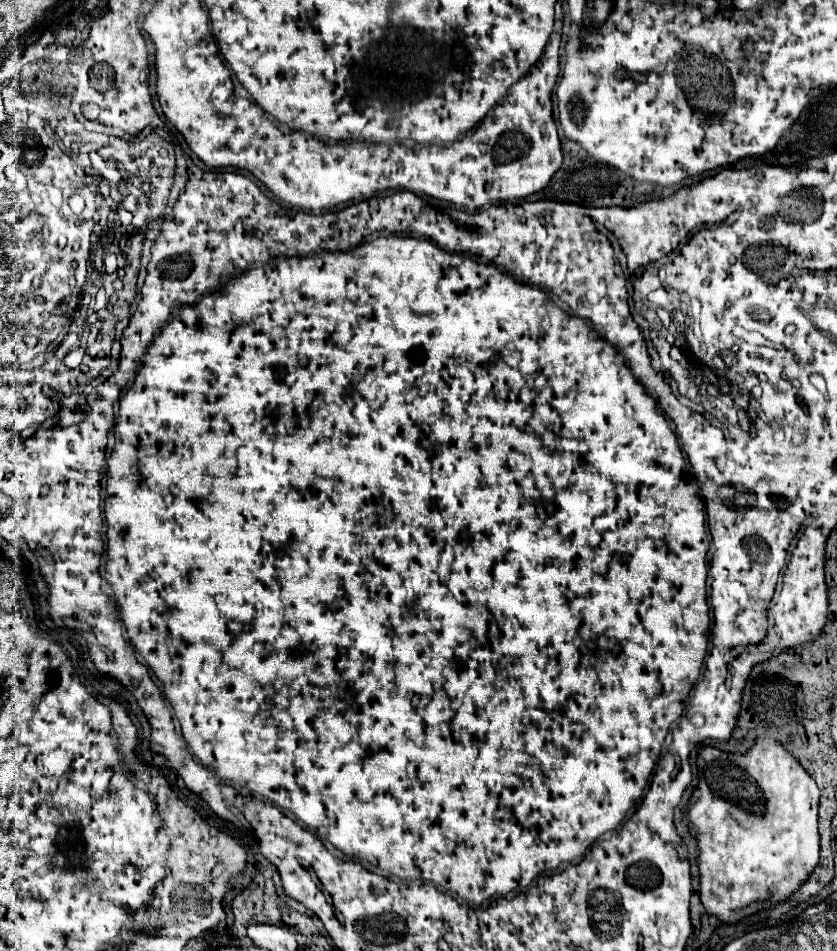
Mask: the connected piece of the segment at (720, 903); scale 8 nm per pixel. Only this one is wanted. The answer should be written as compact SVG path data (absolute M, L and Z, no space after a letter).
M771 736L759 740L743 756L703 746L697 756L697 768L701 772L699 784L693 792L693 800L697 802L689 806L687 818L691 828L697 832L699 898L709 916L715 916L723 924L735 924L757 912L757 904L771 900L773 894L787 900L807 882L819 864L819 788L797 760Z

